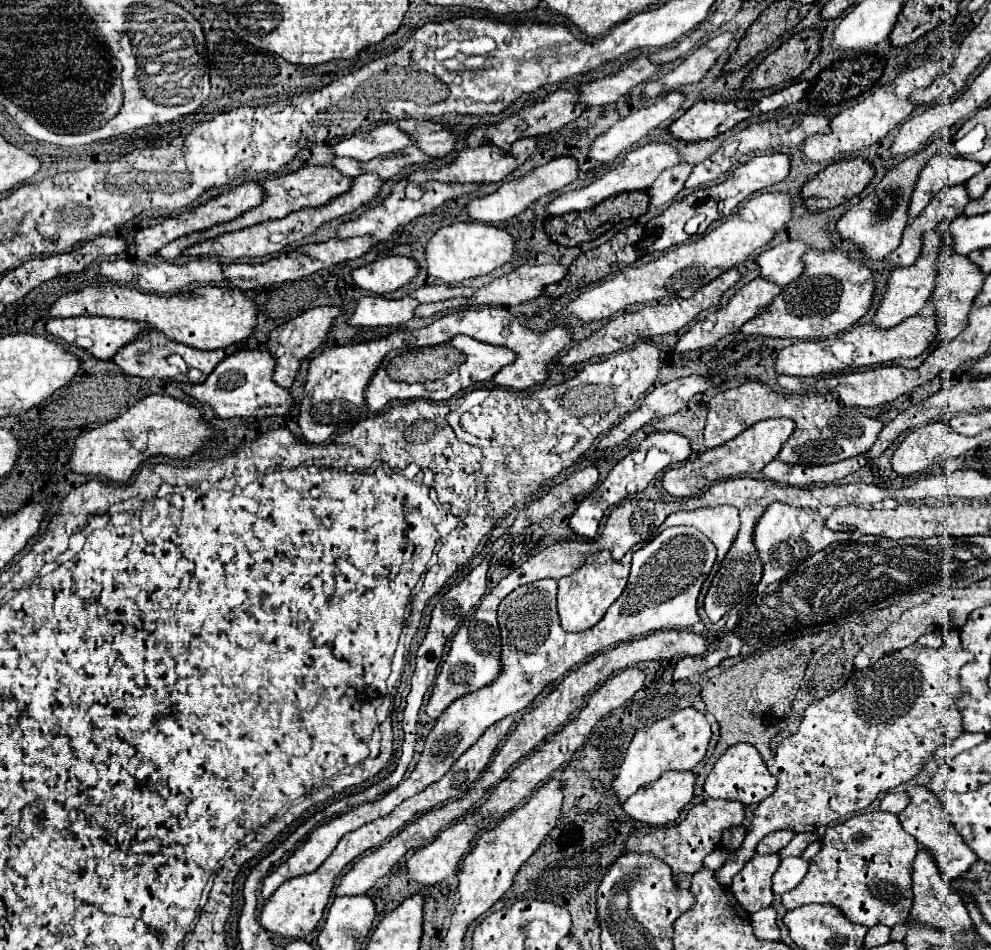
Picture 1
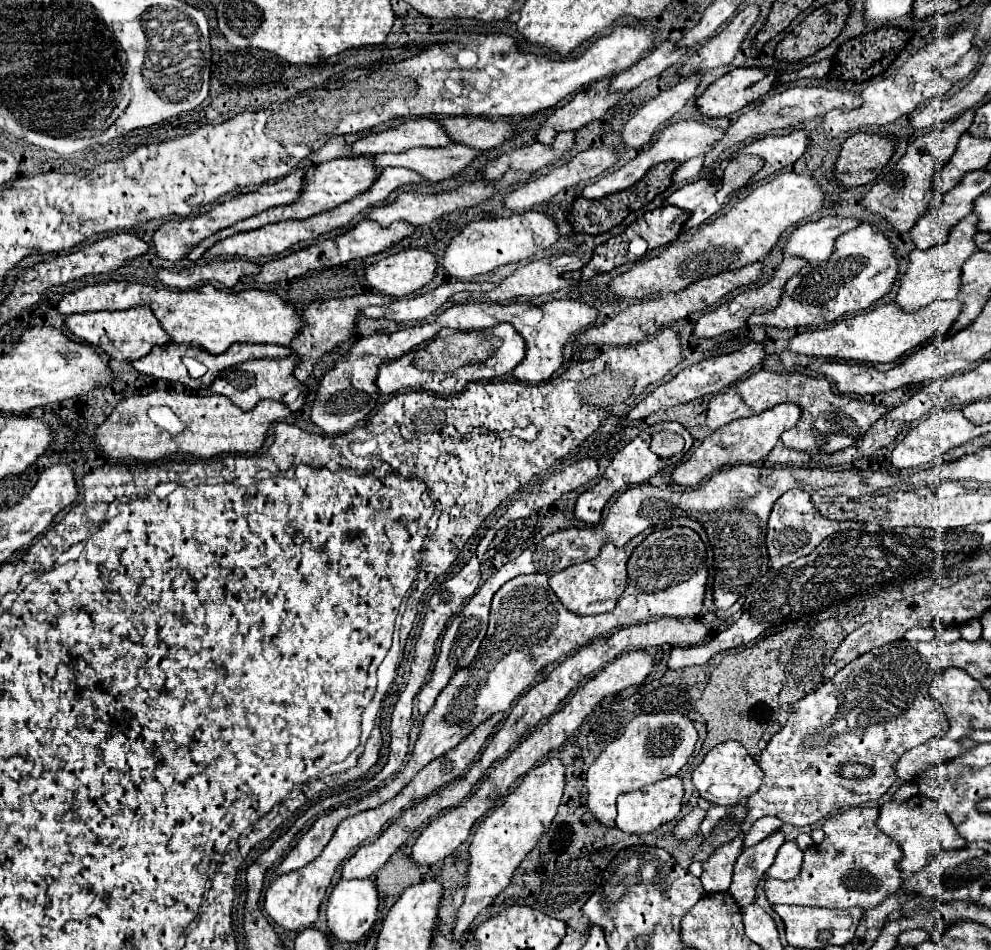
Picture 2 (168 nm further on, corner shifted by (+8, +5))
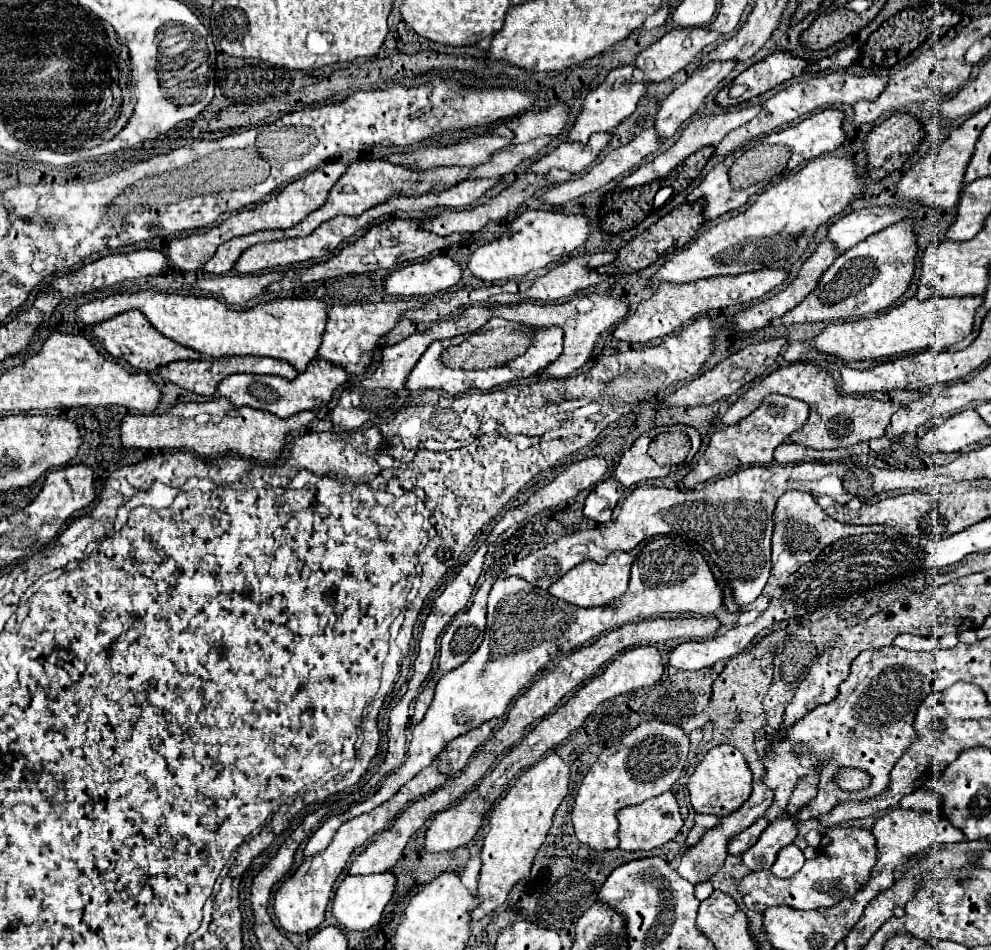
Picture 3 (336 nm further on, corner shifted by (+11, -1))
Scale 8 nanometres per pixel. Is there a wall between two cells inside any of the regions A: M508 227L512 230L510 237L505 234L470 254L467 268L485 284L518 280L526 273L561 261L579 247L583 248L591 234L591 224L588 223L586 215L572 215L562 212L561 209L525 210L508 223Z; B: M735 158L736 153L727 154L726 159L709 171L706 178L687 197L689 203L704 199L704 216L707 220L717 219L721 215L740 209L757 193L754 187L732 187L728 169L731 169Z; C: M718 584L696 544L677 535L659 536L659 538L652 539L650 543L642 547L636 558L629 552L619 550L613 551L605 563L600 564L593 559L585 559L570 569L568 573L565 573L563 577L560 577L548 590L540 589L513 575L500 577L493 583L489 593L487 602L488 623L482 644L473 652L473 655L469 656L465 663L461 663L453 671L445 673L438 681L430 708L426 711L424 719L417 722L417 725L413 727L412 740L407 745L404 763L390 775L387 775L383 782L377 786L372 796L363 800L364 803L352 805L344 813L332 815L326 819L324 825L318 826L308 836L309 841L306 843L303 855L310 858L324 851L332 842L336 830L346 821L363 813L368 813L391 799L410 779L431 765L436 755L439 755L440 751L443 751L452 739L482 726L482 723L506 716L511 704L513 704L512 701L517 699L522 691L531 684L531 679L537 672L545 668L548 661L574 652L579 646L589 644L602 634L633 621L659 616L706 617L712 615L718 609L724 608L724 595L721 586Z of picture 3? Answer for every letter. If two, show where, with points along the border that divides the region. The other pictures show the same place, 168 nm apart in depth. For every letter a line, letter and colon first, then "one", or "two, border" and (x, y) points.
A: one
B: one
C: two, border (635, 558), (632, 561), (625, 591), (603, 605), (578, 606), (554, 596), (548, 590)

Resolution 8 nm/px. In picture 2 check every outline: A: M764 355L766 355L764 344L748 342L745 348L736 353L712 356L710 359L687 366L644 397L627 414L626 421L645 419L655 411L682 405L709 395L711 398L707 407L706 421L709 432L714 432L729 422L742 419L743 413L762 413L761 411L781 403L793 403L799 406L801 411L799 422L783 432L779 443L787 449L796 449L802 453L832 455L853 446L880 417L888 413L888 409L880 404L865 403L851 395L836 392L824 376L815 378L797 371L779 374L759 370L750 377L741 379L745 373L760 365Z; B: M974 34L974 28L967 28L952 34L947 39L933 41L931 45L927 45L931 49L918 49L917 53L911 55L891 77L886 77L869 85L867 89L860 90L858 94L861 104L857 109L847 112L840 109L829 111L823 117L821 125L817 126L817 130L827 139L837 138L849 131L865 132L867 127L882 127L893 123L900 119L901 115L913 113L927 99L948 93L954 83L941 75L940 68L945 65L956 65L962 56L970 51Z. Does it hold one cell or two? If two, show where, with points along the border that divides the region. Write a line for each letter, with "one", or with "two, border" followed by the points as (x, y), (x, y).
A: two, border (741, 379), (735, 380), (711, 396)
B: one

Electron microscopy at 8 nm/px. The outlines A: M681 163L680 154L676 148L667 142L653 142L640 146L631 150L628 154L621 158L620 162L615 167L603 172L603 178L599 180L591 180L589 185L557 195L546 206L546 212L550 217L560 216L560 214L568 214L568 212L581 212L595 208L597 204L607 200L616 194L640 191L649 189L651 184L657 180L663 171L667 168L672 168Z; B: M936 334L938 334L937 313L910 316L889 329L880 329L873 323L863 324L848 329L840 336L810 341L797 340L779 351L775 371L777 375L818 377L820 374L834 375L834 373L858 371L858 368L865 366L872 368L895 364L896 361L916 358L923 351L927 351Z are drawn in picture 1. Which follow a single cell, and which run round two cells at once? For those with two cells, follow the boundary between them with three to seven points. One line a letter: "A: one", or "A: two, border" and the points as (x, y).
A: one
B: one

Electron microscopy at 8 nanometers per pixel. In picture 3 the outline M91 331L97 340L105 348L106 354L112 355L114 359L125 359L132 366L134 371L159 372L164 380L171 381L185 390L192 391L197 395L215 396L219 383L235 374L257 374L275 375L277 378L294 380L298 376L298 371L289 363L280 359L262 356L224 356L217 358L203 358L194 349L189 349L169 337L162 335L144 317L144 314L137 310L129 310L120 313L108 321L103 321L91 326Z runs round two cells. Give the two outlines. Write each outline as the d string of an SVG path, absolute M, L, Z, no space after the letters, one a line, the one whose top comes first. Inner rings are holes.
M129 310L120 313L108 321L103 321L97 325L91 326L91 331L97 340L105 348L106 354L112 355L114 359L125 359L132 366L134 371L157 372L159 367L182 360L199 360L203 356L194 349L189 349L169 337L162 335L155 327L144 317L144 314L137 310Z
M224 356L217 358L202 358L199 360L182 360L168 363L168 365L159 367L159 375L164 380L171 381L185 390L192 391L197 395L215 396L219 383L235 374L257 374L257 375L275 375L277 378L294 380L298 376L298 371L289 363L280 359L262 356Z

